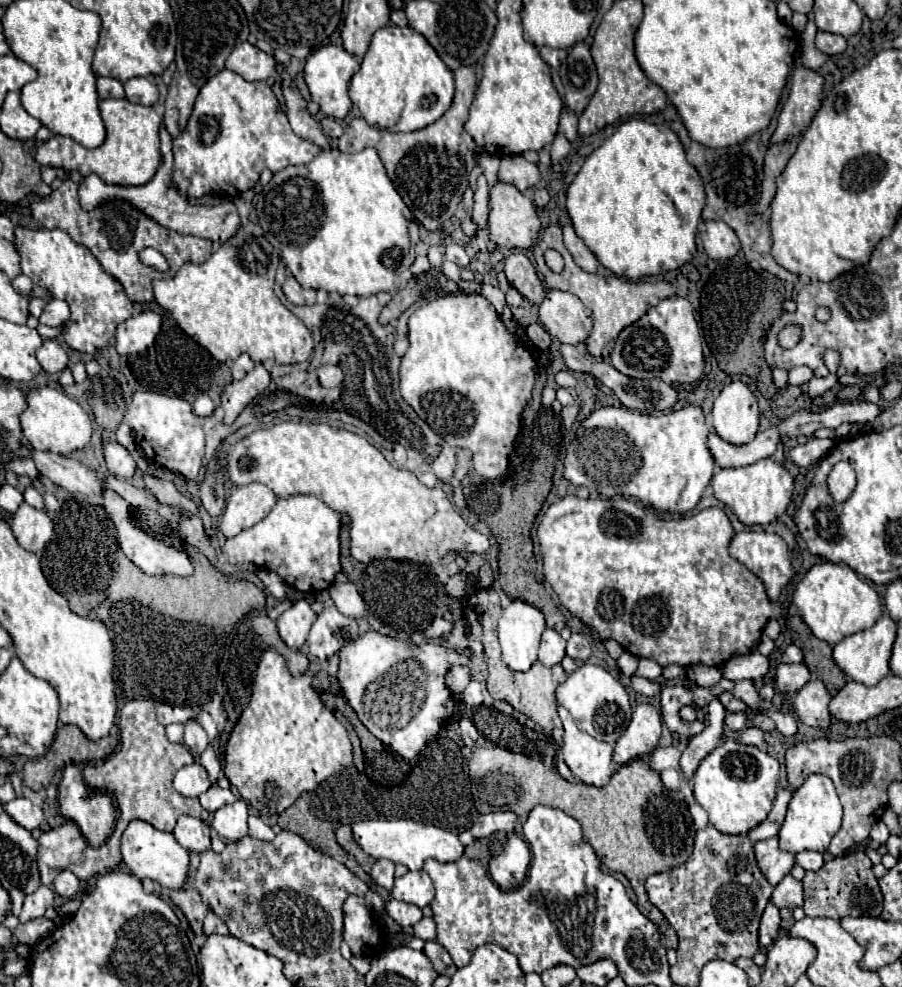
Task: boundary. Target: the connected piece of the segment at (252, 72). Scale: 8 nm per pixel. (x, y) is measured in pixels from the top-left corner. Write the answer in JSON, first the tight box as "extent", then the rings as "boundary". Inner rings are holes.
{"extent":[227,41,275,81],"boundary":[[[245,41],[229,55],[227,69],[239,73],[245,81],[265,81],[275,73],[275,59]]]}

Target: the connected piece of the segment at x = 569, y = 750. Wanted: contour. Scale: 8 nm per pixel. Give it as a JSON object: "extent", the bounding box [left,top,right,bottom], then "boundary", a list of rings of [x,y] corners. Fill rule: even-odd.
{"extent":[557,705,613,787],"boundary":[[[559,705],[557,713],[565,727],[561,757],[567,763],[567,767],[585,785],[595,785],[595,787],[607,785],[613,775],[613,767],[611,767],[613,745],[605,741],[597,741],[585,731],[581,731],[565,707]]]}

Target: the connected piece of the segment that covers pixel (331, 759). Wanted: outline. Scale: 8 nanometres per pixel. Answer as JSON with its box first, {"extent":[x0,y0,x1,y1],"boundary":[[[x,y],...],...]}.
{"extent":[223,649,353,815],"boundary":[[[271,649],[265,651],[257,667],[249,705],[243,709],[237,725],[231,731],[231,737],[225,749],[223,771],[231,787],[235,787],[241,799],[253,805],[253,809],[259,815],[283,813],[287,807],[295,803],[295,799],[301,793],[317,789],[321,781],[325,781],[327,777],[335,775],[339,769],[349,767],[353,763],[351,741],[347,737],[347,729],[335,719],[333,711],[329,711],[321,703],[321,699],[311,687],[311,681],[313,677],[307,673],[293,677],[285,667],[285,659],[277,651],[271,651]]]}

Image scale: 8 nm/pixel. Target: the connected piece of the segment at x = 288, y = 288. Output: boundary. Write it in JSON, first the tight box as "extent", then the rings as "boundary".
{"extent":[283,275,305,305],"boundary":[[[289,275],[283,283],[283,295],[287,297],[289,303],[295,303],[295,305],[305,305],[305,299],[303,299],[303,287],[295,281],[293,275]]]}

